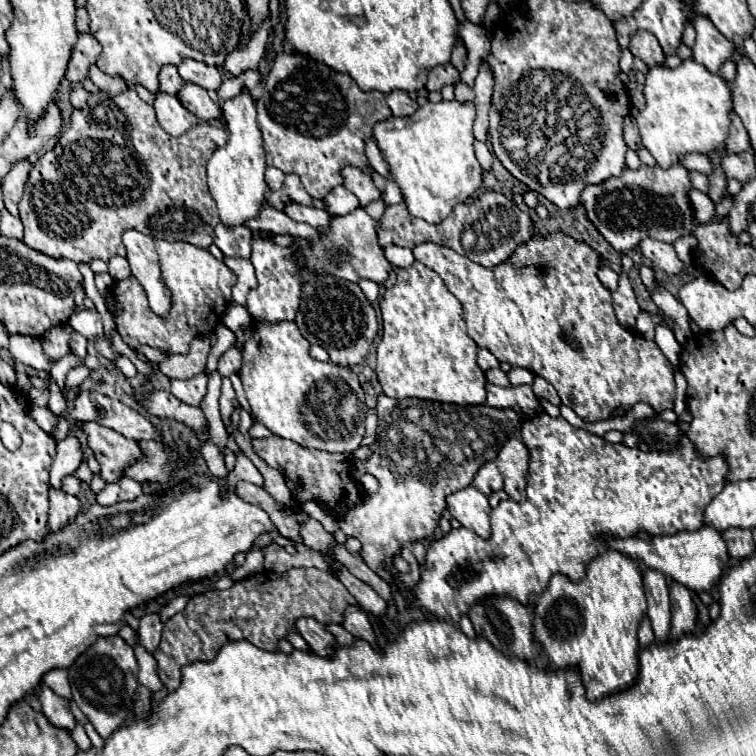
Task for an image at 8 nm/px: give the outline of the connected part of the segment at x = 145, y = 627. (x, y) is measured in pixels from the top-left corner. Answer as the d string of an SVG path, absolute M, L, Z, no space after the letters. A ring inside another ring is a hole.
M161 612L155 614L143 614L141 624L139 624L139 634L141 634L141 644L153 652L159 646L161 634L163 634L165 622L161 620Z

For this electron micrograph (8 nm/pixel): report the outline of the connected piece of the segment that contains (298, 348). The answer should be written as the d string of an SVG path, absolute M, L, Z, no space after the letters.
M295 322L253 324L251 338L243 344L239 378L255 420L275 436L325 452L353 452L361 444L367 406L357 376L351 368L315 360Z

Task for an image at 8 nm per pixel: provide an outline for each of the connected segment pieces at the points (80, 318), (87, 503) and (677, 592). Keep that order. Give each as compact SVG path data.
M73 306L71 314L69 314L69 318L67 318L67 324L69 324L75 332L83 334L87 340L103 334L103 322L101 322L101 316L99 316L97 310L89 310L89 308L79 310L77 306Z
M81 481L80 485L81 485L82 490L77 495L77 497L80 500L81 509L82 510L87 510L90 506L97 503L96 500L95 500L95 494L90 489L90 487L87 483Z
M667 579L671 601L671 640L677 640L683 635L695 631L698 614L695 604L691 600L691 590L677 584L672 579Z

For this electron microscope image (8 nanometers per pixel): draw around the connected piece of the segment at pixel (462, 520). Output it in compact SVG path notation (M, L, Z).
M467 486L447 496L447 508L451 516L457 518L459 524L465 526L467 530L473 530L481 538L491 536L491 526L489 526L491 506L487 502L487 496L475 490L473 486Z

